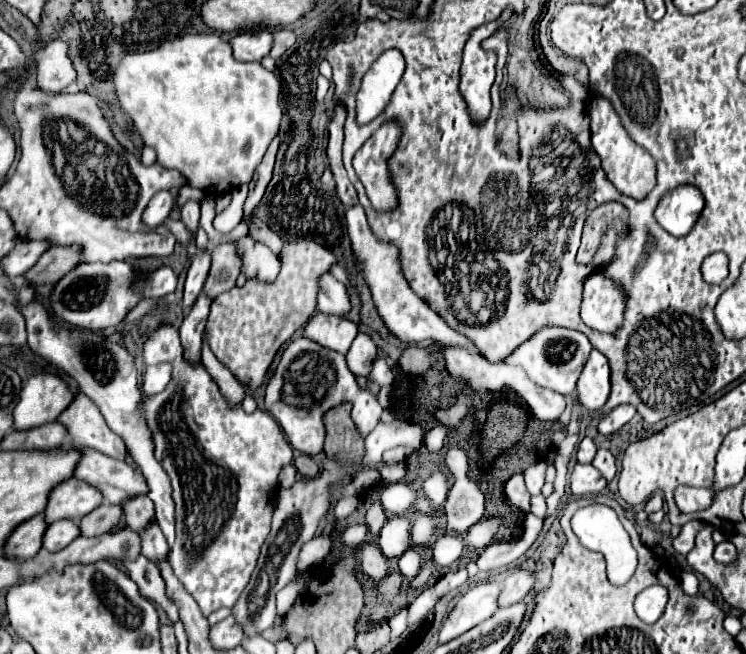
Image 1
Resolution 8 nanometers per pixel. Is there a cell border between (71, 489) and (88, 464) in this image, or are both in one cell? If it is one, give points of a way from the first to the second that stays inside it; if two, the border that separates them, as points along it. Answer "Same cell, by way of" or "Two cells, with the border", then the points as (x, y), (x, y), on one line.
Two cells, with the border (72, 477), (88, 482), (93, 488), (100, 490), (104, 501)

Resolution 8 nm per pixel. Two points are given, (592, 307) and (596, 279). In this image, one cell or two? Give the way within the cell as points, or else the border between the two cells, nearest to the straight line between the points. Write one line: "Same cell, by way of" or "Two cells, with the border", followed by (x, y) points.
Same cell, by way of (596, 295)

